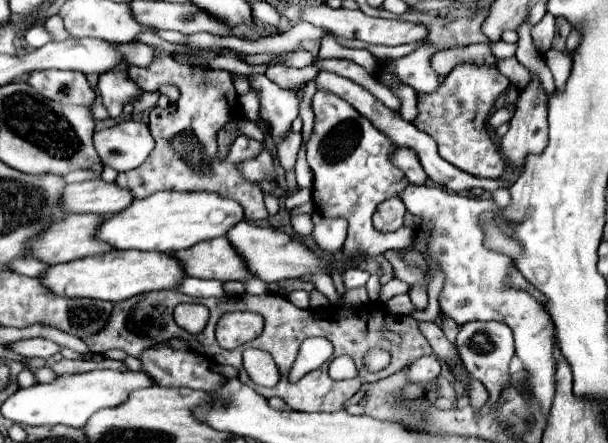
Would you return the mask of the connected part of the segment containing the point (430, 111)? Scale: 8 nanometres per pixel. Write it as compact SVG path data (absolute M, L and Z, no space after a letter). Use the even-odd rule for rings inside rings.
M473 62L457 64L435 94L419 94L419 116L413 124L433 136L439 146L439 156L459 170L477 178L501 178L507 170L507 164L499 146L487 132L487 118L495 100L507 86L509 80L499 74L495 66L479 66Z

